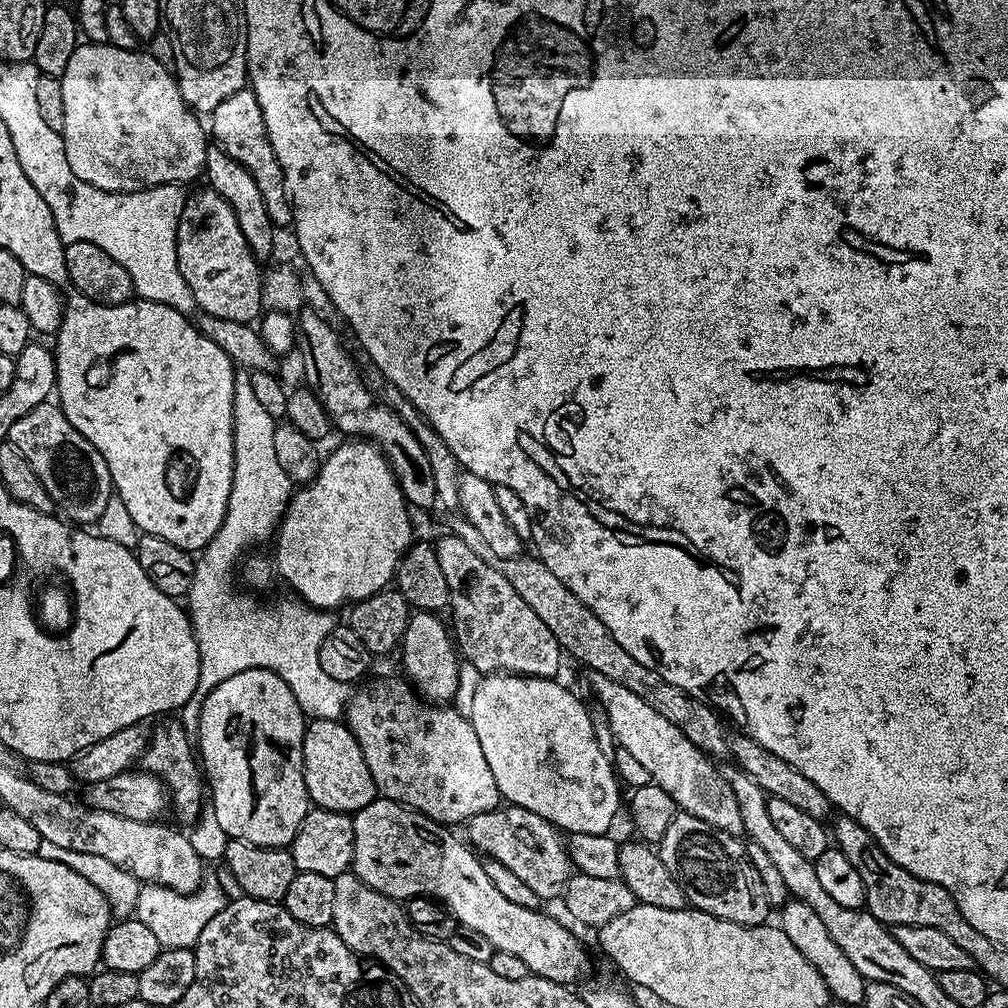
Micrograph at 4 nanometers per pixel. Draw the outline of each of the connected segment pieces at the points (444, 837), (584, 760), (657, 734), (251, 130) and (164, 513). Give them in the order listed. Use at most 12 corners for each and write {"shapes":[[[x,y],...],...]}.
{"shapes":[[[378,798],[351,871],[435,898],[533,976],[575,985],[588,952],[511,900],[451,827]],[[485,675],[470,717],[509,805],[605,834],[622,784],[556,678]],[[592,672],[621,748],[677,809],[740,836],[727,775],[650,702]],[[251,87],[210,114],[210,136],[250,170],[277,229],[292,199]],[[72,294],[60,409],[141,533],[228,509],[227,352],[153,300]]]}

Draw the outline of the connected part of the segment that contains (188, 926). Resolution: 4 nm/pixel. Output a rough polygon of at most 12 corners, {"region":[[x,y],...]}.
{"region":[[216,880],[193,892],[145,883],[135,919],[161,949],[192,948],[224,909]]}

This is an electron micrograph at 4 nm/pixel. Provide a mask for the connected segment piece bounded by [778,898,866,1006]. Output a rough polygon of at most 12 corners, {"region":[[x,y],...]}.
{"region":[[806,902],[778,926],[822,974],[829,997],[863,1005],[866,983]]}

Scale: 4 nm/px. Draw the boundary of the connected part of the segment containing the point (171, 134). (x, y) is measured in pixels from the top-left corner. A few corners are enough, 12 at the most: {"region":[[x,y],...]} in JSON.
{"region":[[80,42],[66,162],[98,190],[188,186],[210,140],[169,65]]}

